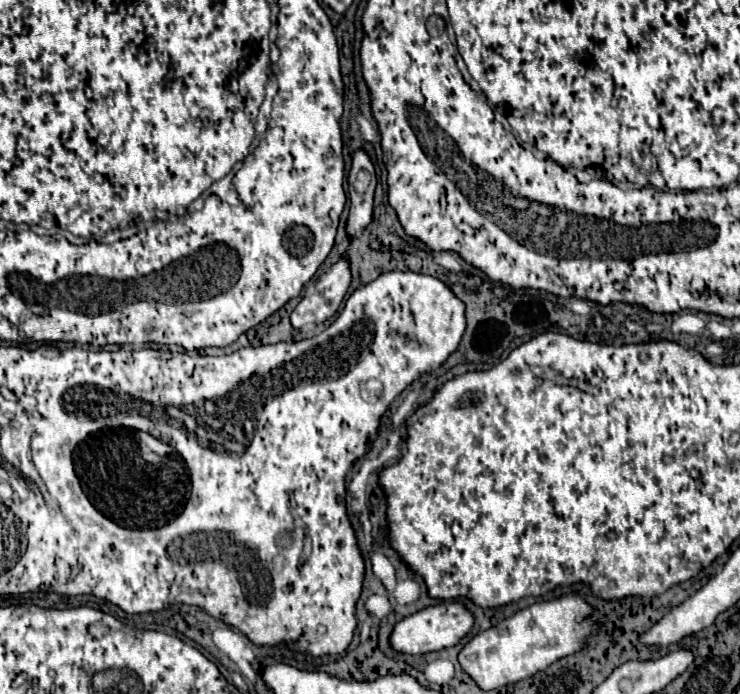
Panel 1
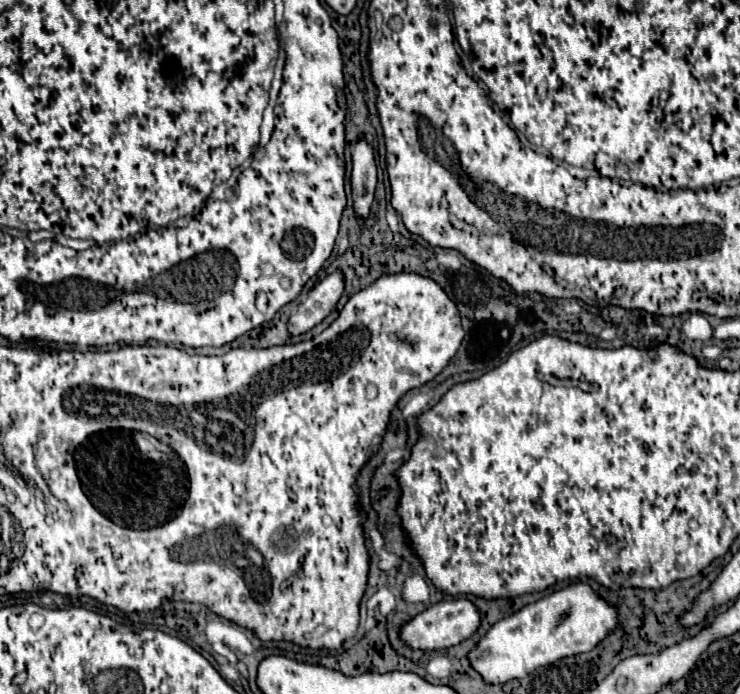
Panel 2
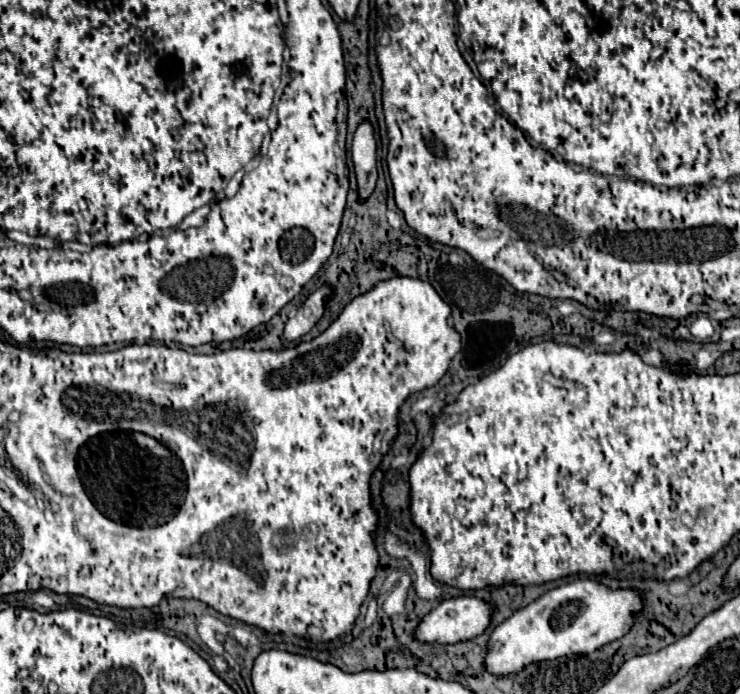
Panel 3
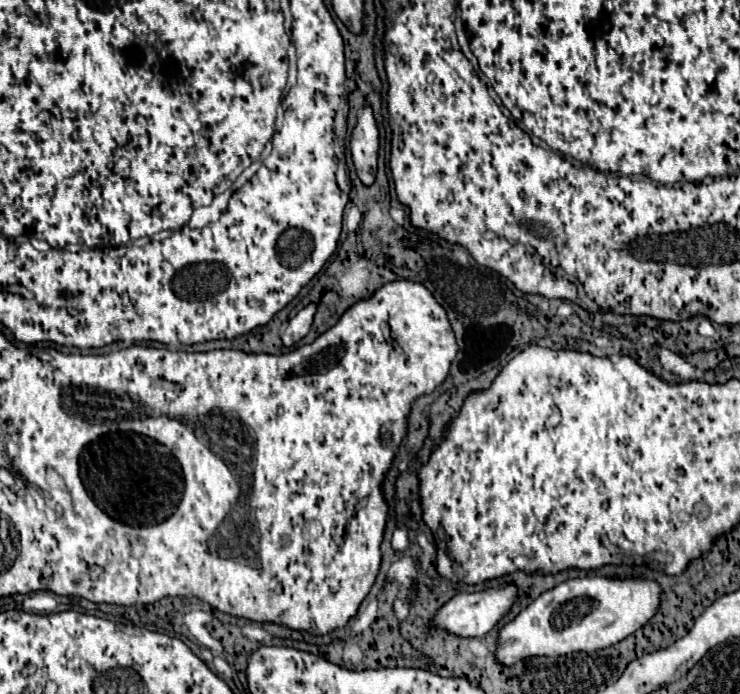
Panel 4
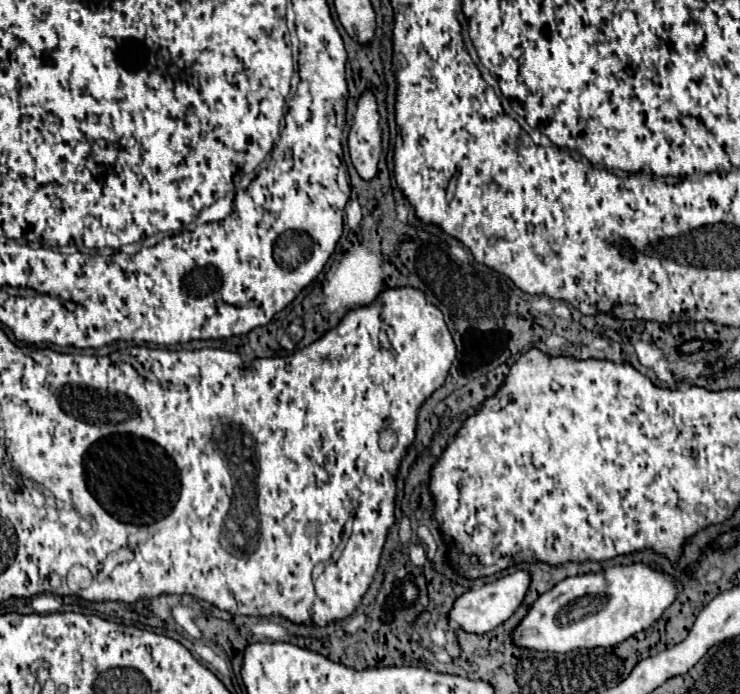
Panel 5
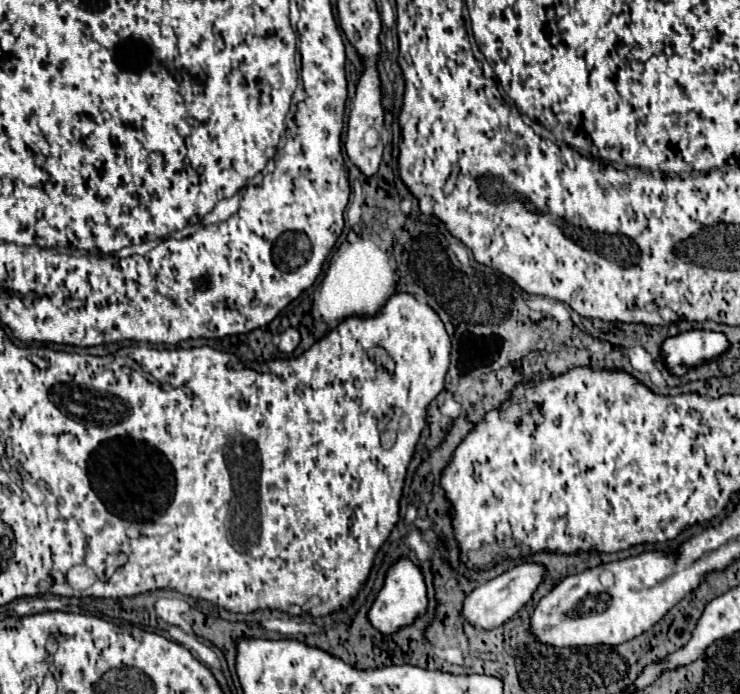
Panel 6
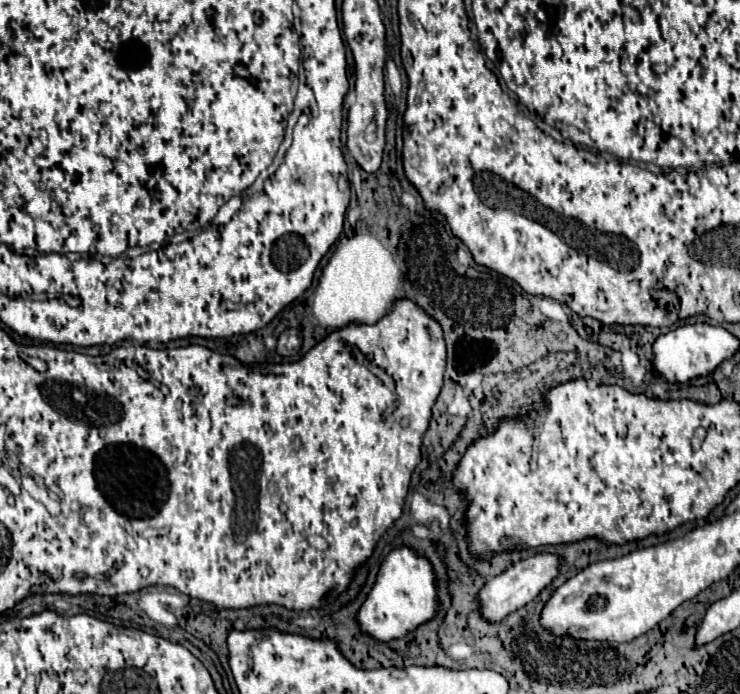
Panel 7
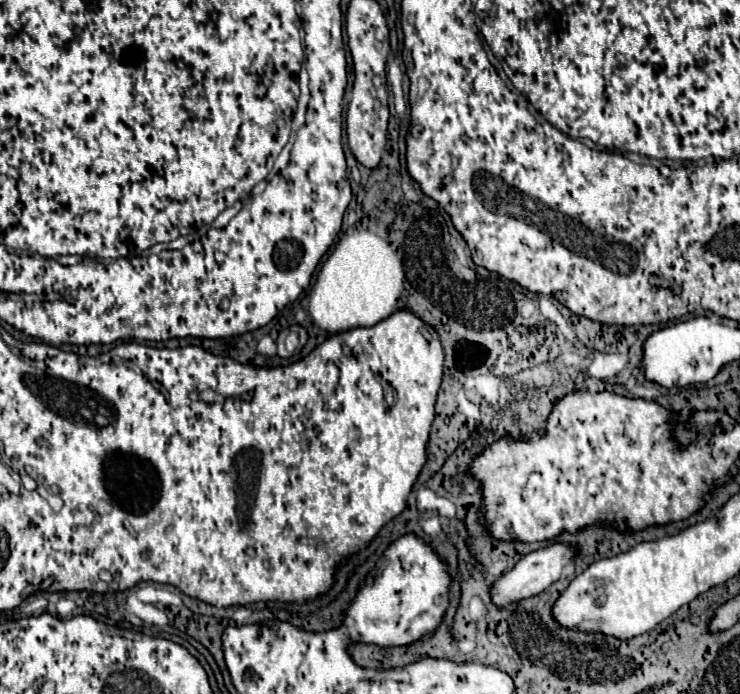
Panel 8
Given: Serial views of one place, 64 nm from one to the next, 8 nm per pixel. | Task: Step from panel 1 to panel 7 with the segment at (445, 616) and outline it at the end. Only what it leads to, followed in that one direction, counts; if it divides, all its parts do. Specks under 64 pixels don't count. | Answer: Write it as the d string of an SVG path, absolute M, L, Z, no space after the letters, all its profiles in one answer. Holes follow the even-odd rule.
M540 552L540 554L534 554L530 558L516 562L512 568L490 578L478 594L478 600L482 606L482 616L492 622L500 622L504 616L508 616L508 612L522 608L524 604L534 600L560 574L560 566L562 566L562 558L558 554Z

